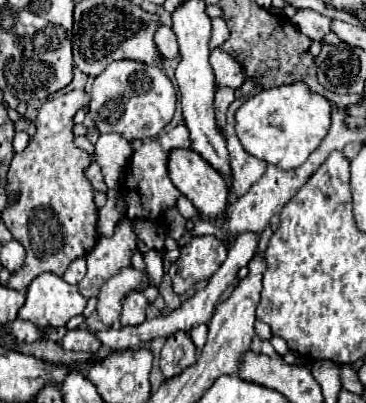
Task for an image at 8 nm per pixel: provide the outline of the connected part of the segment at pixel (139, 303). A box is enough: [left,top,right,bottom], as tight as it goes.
[121,290,149,326]

